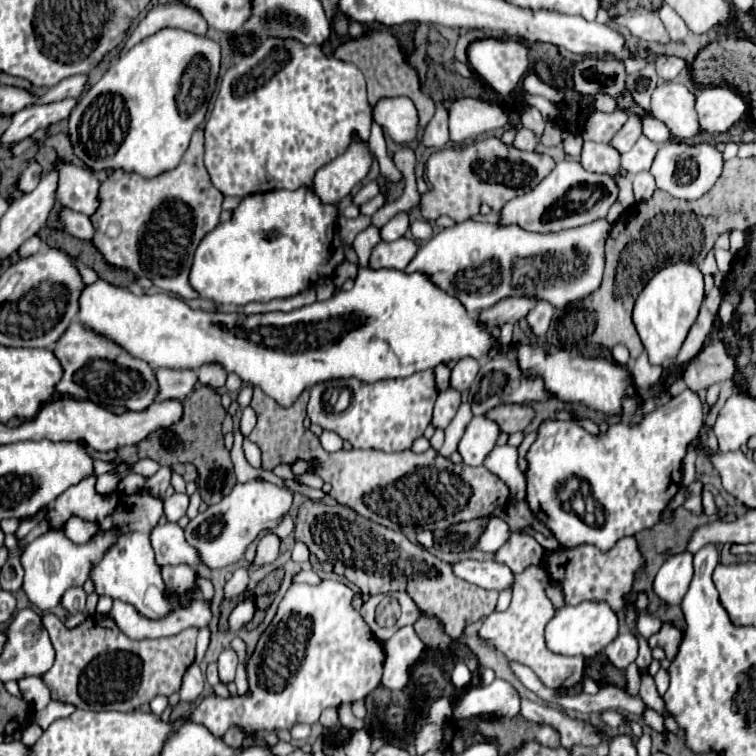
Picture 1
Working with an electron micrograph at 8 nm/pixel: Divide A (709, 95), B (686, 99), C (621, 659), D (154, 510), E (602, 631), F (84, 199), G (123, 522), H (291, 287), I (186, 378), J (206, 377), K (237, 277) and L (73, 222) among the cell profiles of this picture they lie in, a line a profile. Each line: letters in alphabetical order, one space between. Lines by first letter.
A
B
C
D G
E
F
H K
I
J
L

